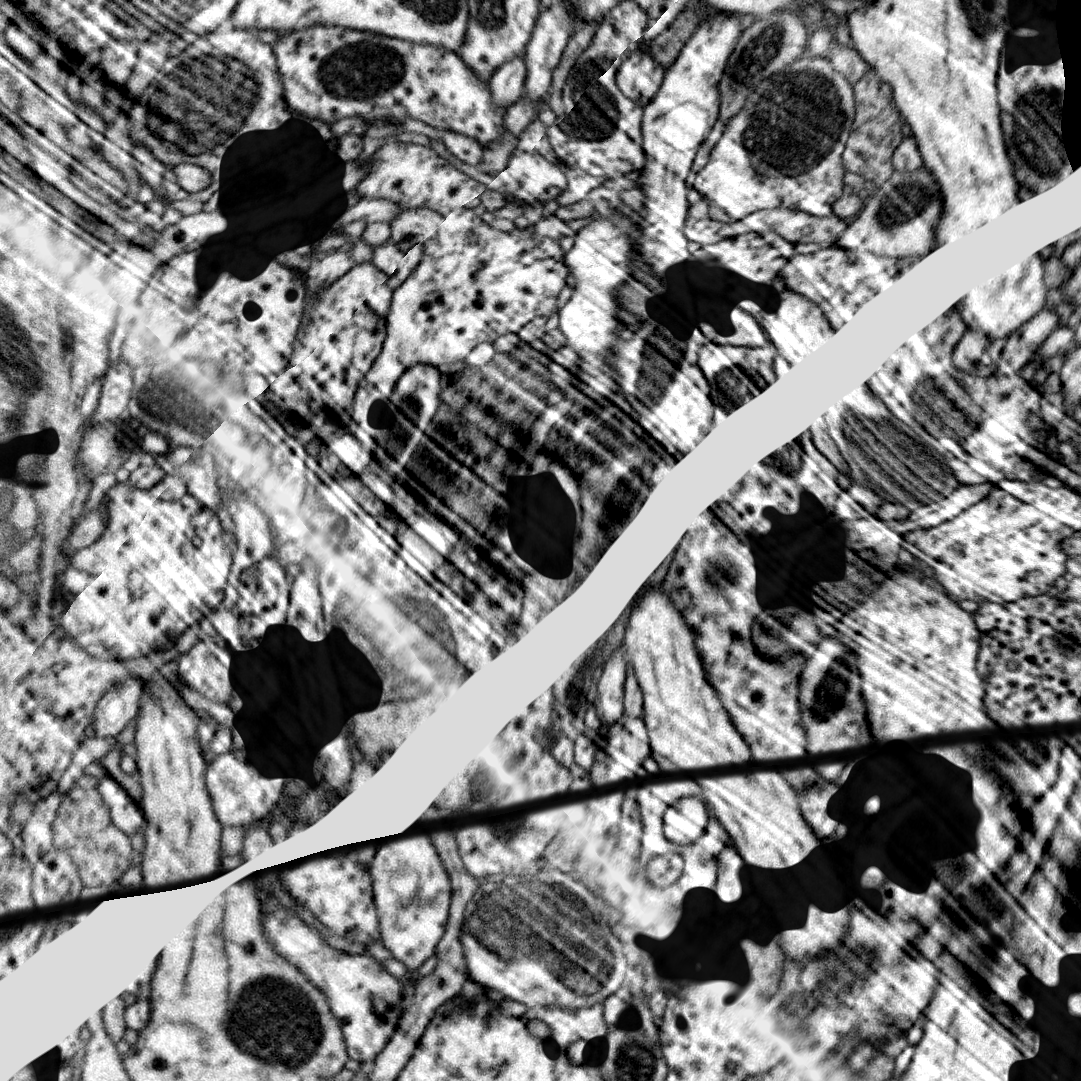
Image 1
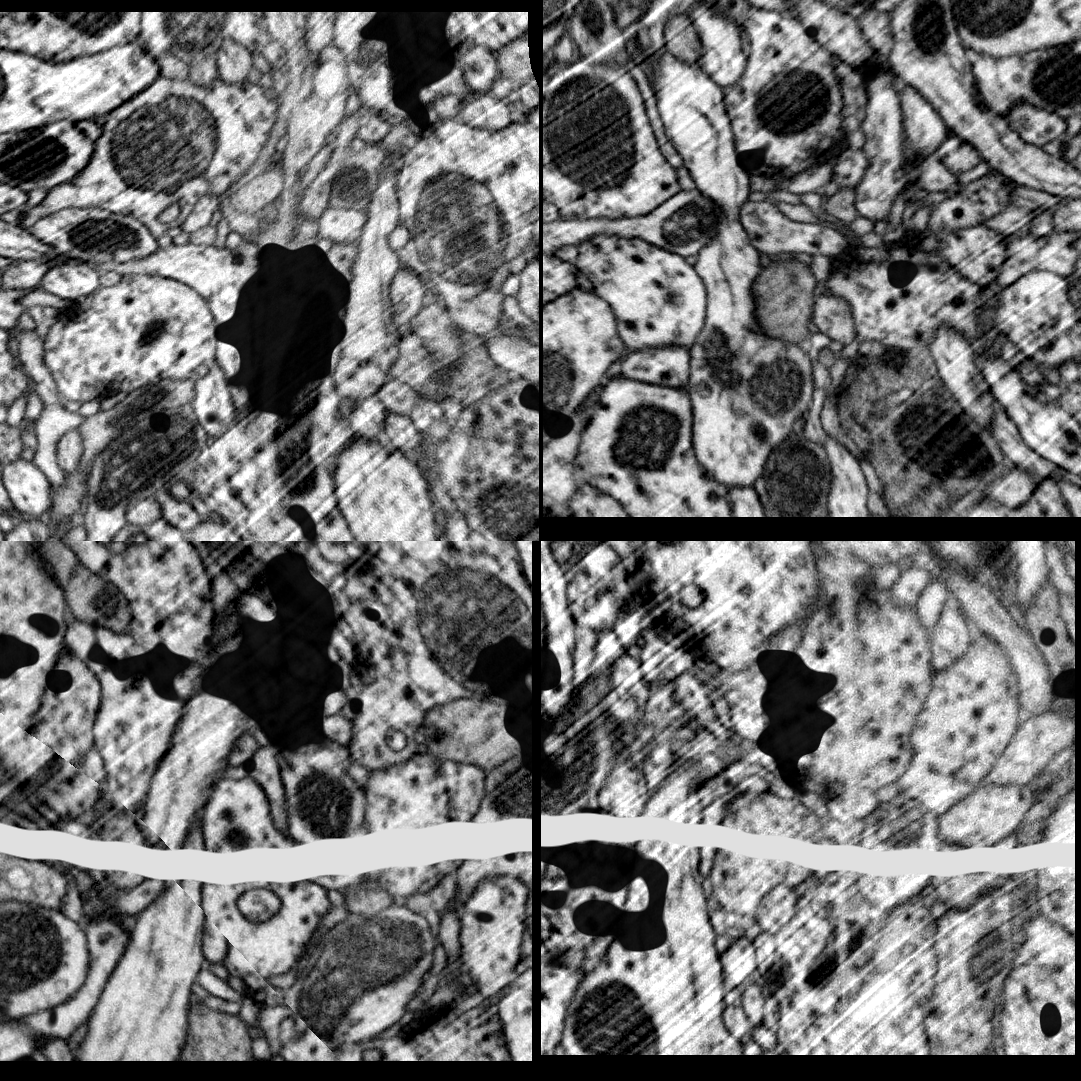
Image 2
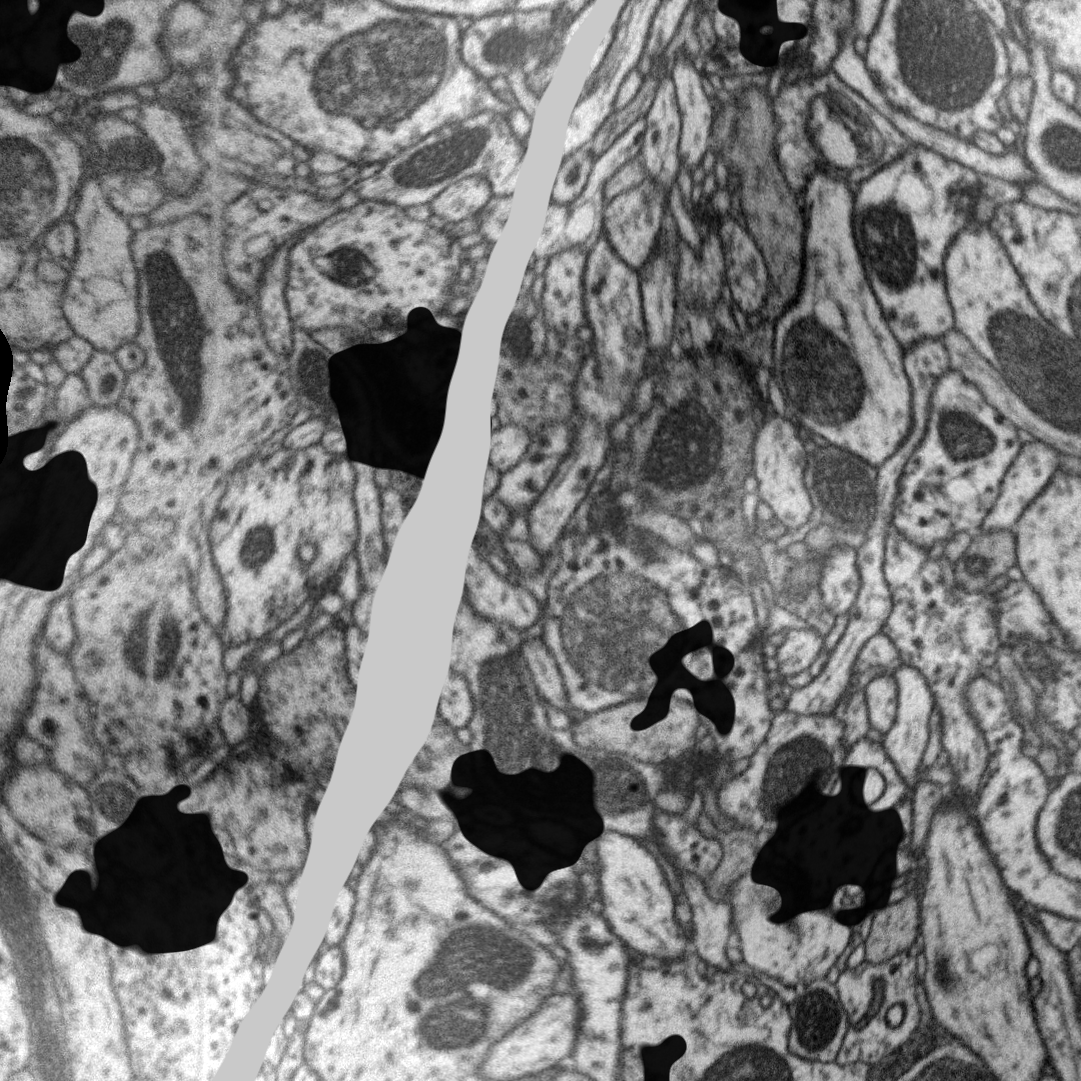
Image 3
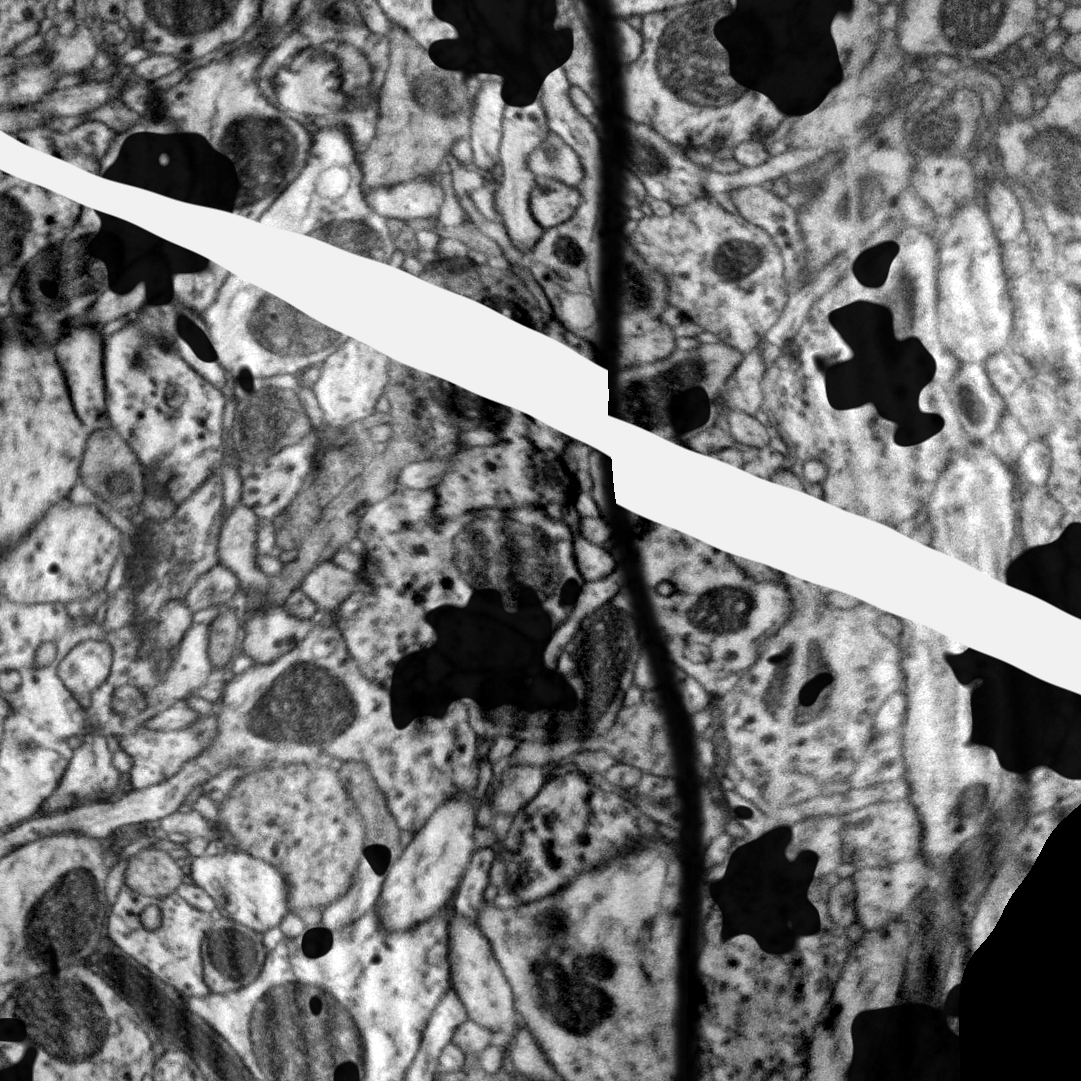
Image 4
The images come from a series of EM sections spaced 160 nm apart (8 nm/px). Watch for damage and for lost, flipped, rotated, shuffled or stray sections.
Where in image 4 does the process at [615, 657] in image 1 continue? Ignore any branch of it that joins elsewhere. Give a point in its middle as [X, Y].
[333, 587]

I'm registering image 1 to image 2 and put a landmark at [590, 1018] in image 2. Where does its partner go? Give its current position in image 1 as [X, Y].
[306, 1009]

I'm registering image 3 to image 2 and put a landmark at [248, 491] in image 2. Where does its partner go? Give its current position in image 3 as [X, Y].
[232, 424]

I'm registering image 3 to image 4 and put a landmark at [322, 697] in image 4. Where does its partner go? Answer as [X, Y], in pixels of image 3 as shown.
[773, 781]

